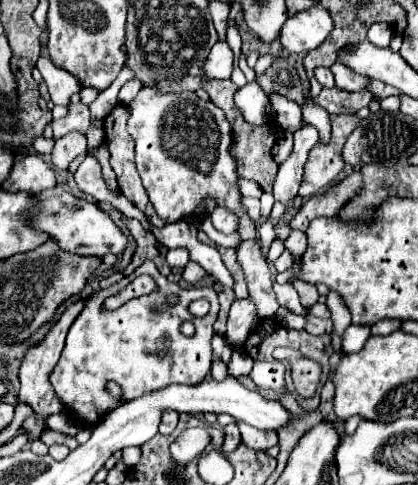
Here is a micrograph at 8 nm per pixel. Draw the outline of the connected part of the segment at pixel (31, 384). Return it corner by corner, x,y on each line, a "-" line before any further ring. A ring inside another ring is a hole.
79,300
79,302
71,304
71,306
67,306
67,310
63,312
61,320
53,324
51,332
43,338
43,342
41,342
39,346
31,348
31,350
25,354
25,358
23,358
23,364
21,364
21,370
19,370
19,380
21,380
19,402
31,406
33,412
39,414
39,416
51,416
51,414
57,414
57,412
63,410
63,402
57,398
57,394
55,394
55,390
53,390
53,384
49,382
49,376
51,376
51,372
53,372
55,364
59,362
61,352
63,352
67,330
69,330
69,326
73,324
73,320
77,318
77,314
83,310
83,304
85,304
85,300

